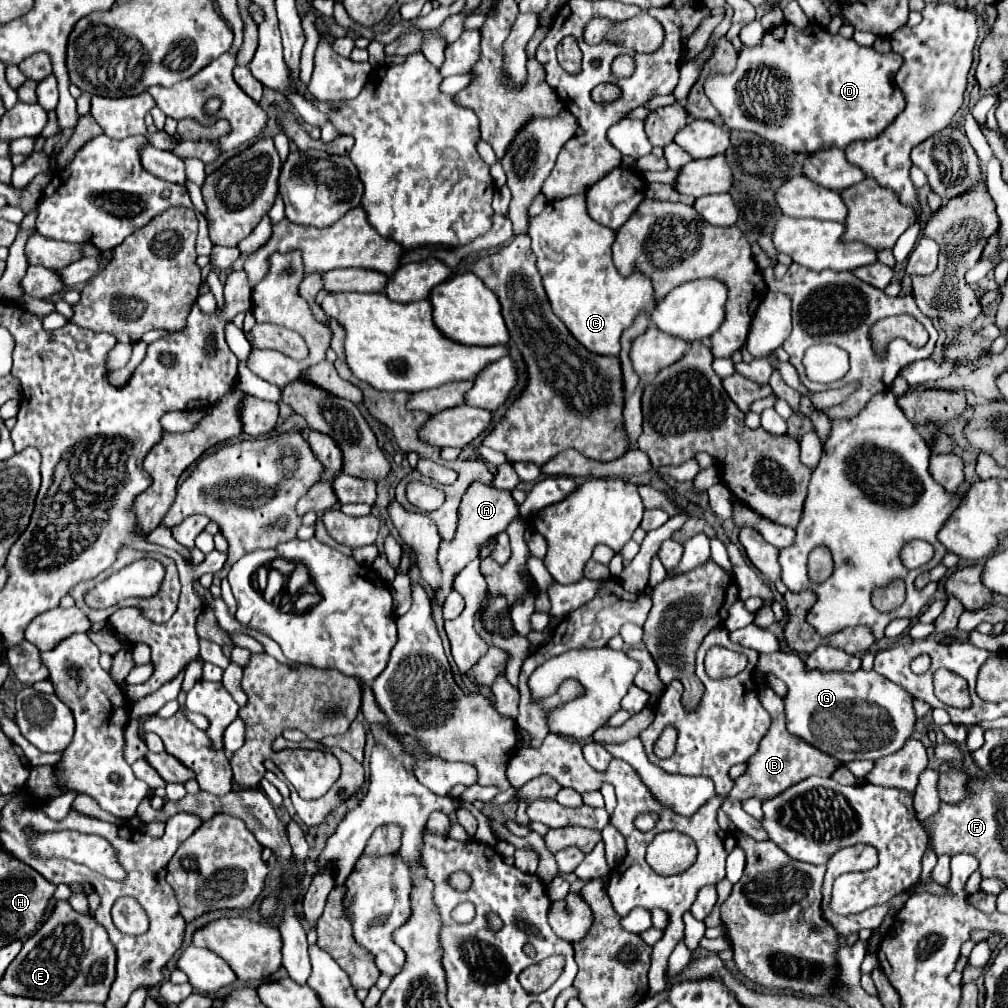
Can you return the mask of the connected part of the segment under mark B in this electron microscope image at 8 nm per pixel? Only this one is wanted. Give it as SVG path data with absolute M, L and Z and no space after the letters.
M763 687L759 691L759 699L761 699L763 707L769 711L771 719L773 719L771 721L771 729L761 739L757 753L747 761L745 773L735 779L735 787L731 789L729 797L737 799L737 801L743 801L747 797L759 797L761 801L765 801L769 797L779 795L787 787L803 781L805 777L811 777L811 775L831 777L833 771L839 767L839 763L833 757L821 753L819 749L813 749L805 741L801 741L797 737L791 737L787 733L787 729L785 729L785 713L783 713L783 699L777 697L771 687Z

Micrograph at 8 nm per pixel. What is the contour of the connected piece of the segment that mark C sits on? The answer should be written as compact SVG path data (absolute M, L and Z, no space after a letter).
M583 195L547 203L541 215L529 217L527 235L533 241L531 249L537 255L537 267L543 275L543 287L553 313L561 317L569 333L585 349L617 357L621 351L621 333L641 311L651 313L657 305L649 277L643 273L633 273L631 277L619 275L611 259L615 231L595 223L587 215Z

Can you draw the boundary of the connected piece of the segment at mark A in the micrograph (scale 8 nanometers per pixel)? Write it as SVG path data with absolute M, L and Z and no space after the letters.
M473 481L473 485L465 491L465 497L459 505L459 523L457 523L457 533L453 541L441 541L437 563L441 567L441 589L435 589L435 605L443 605L445 597L453 591L453 581L469 561L479 559L481 545L485 545L487 539L499 535L511 519L517 517L517 503L513 501L509 491L499 491L491 485L481 485L481 481Z

